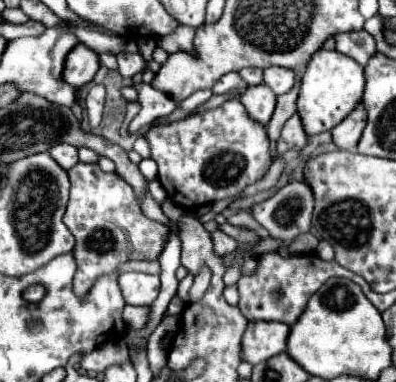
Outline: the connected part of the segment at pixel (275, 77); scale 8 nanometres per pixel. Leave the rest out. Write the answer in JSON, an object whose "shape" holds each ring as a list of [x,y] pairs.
{"shape":[[[267,67],[265,69],[265,85],[269,85],[273,89],[273,93],[277,93],[277,95],[291,91],[295,81],[297,81],[297,75],[291,69],[285,69],[285,67]]]}

